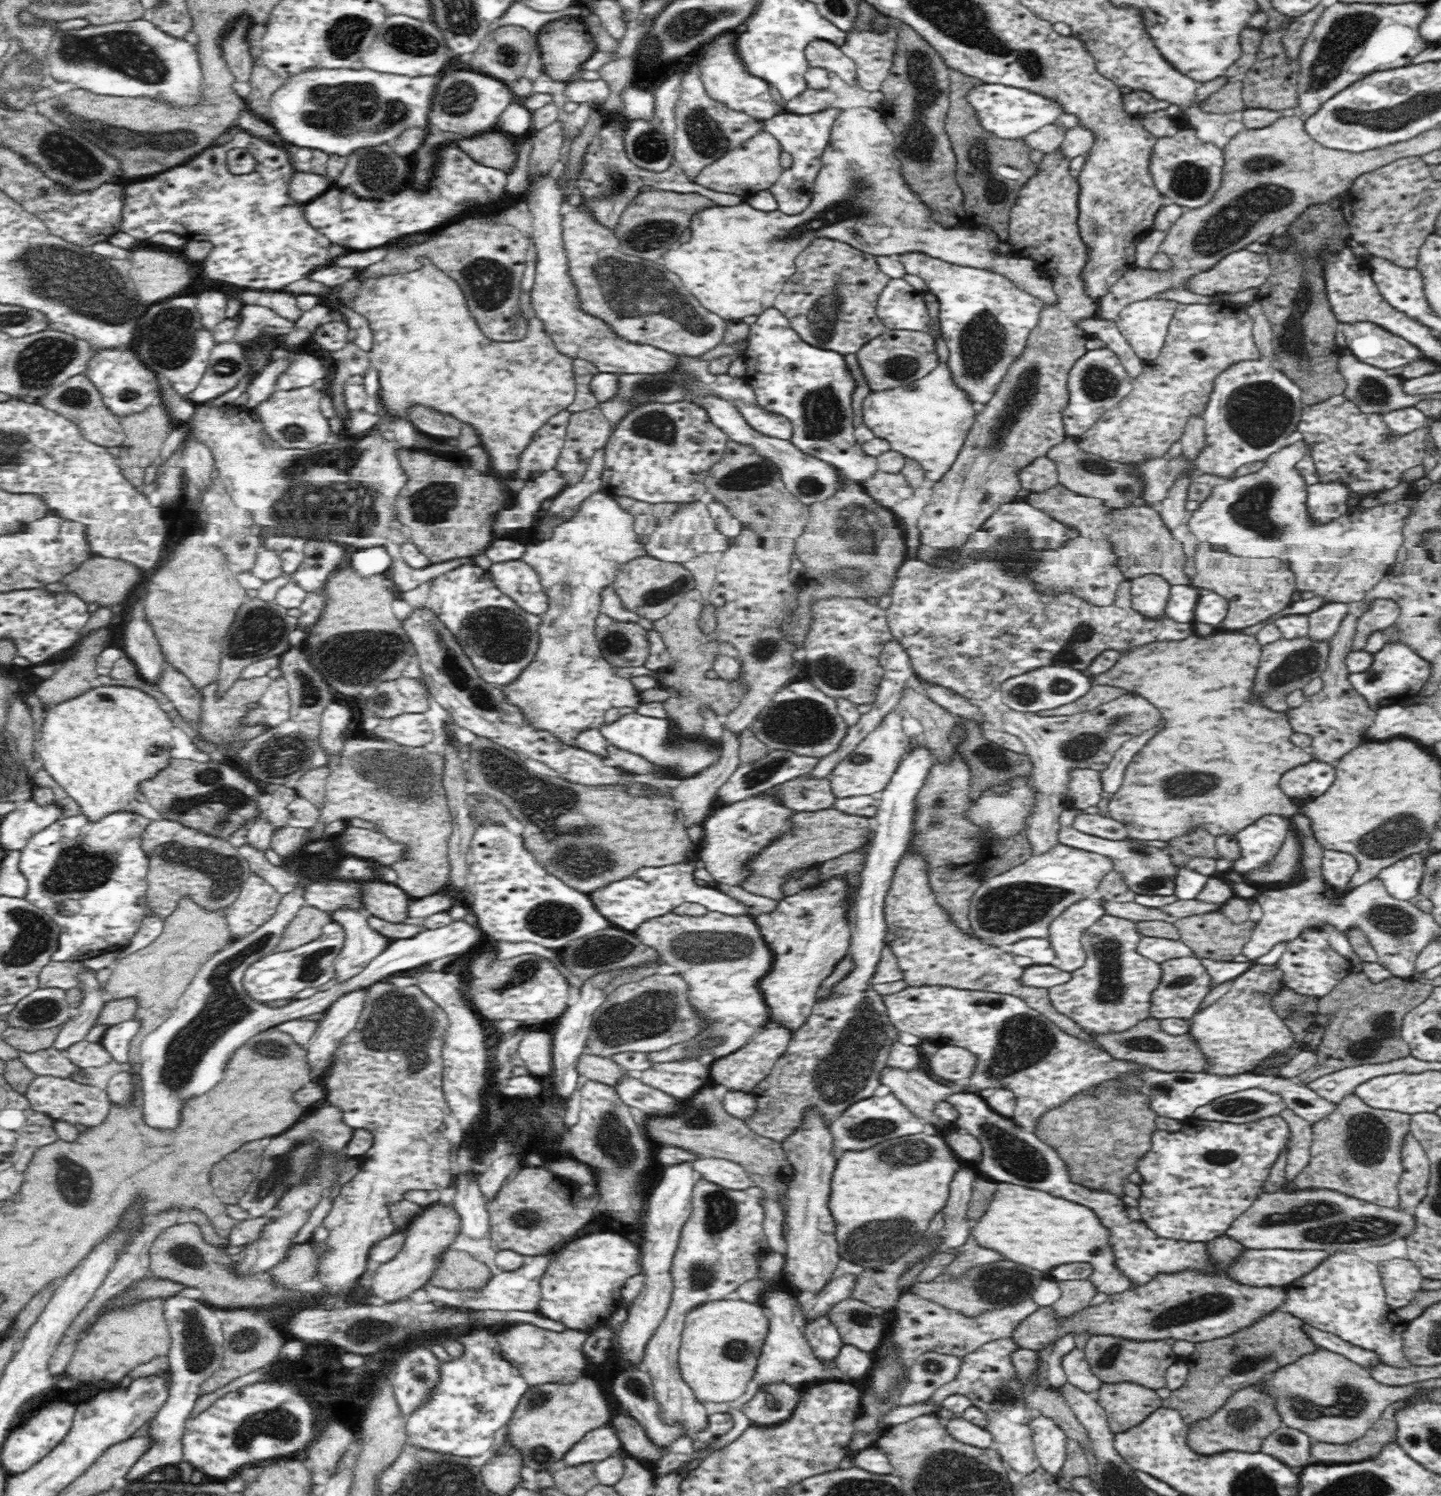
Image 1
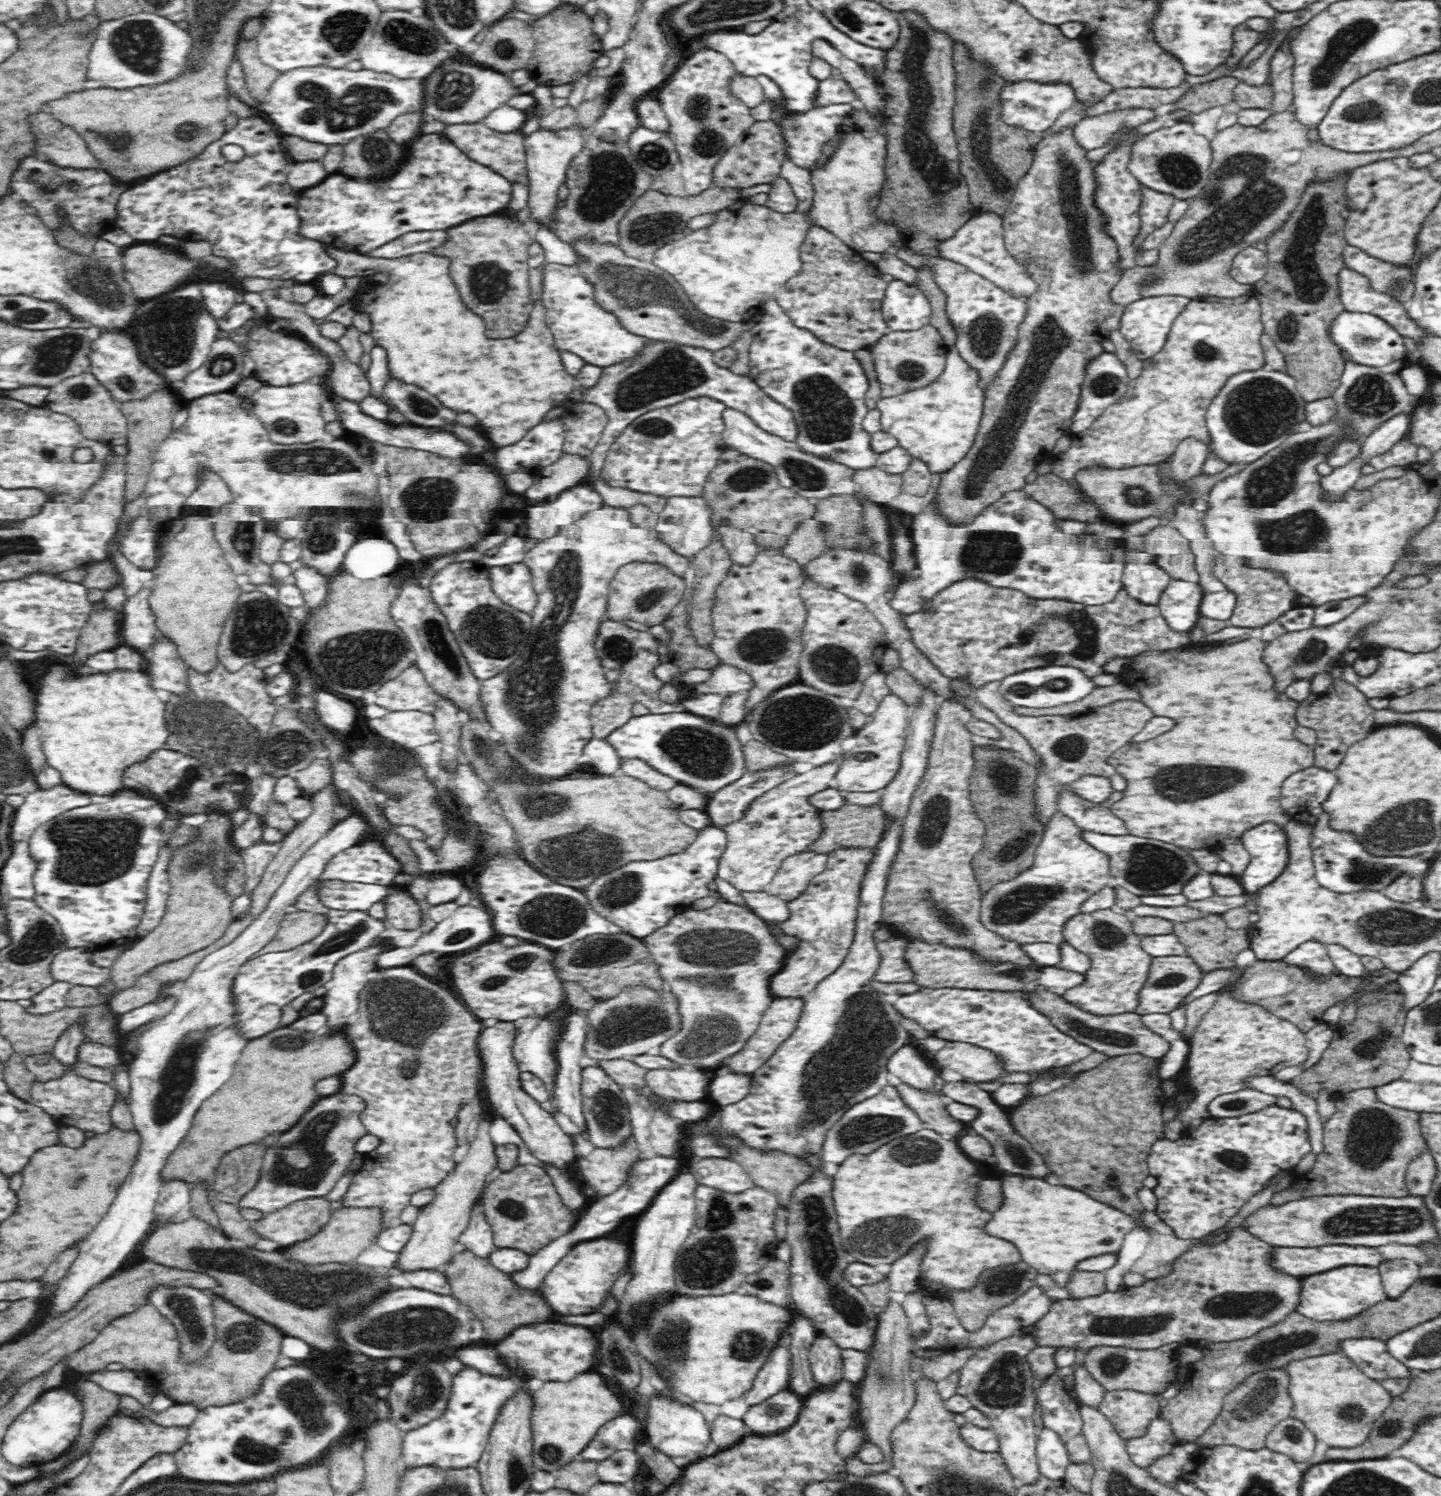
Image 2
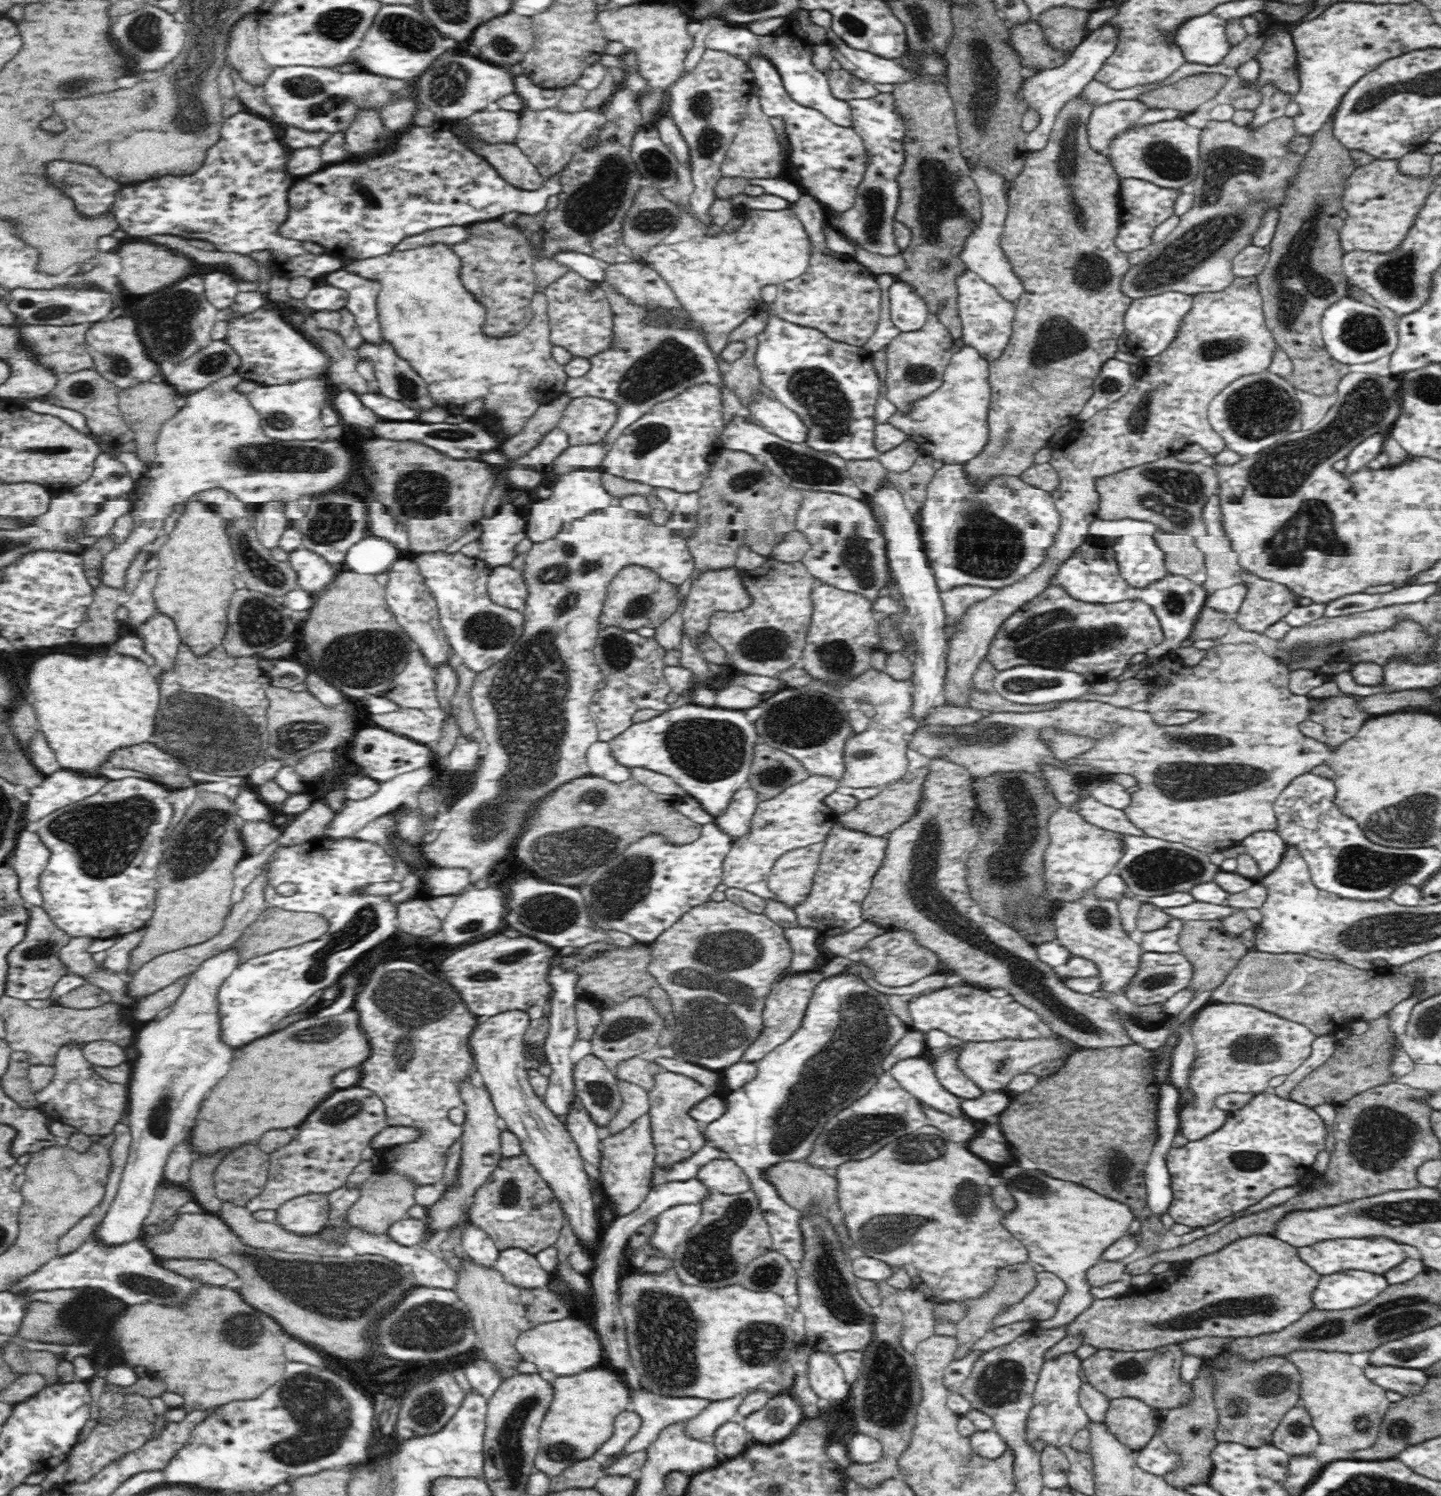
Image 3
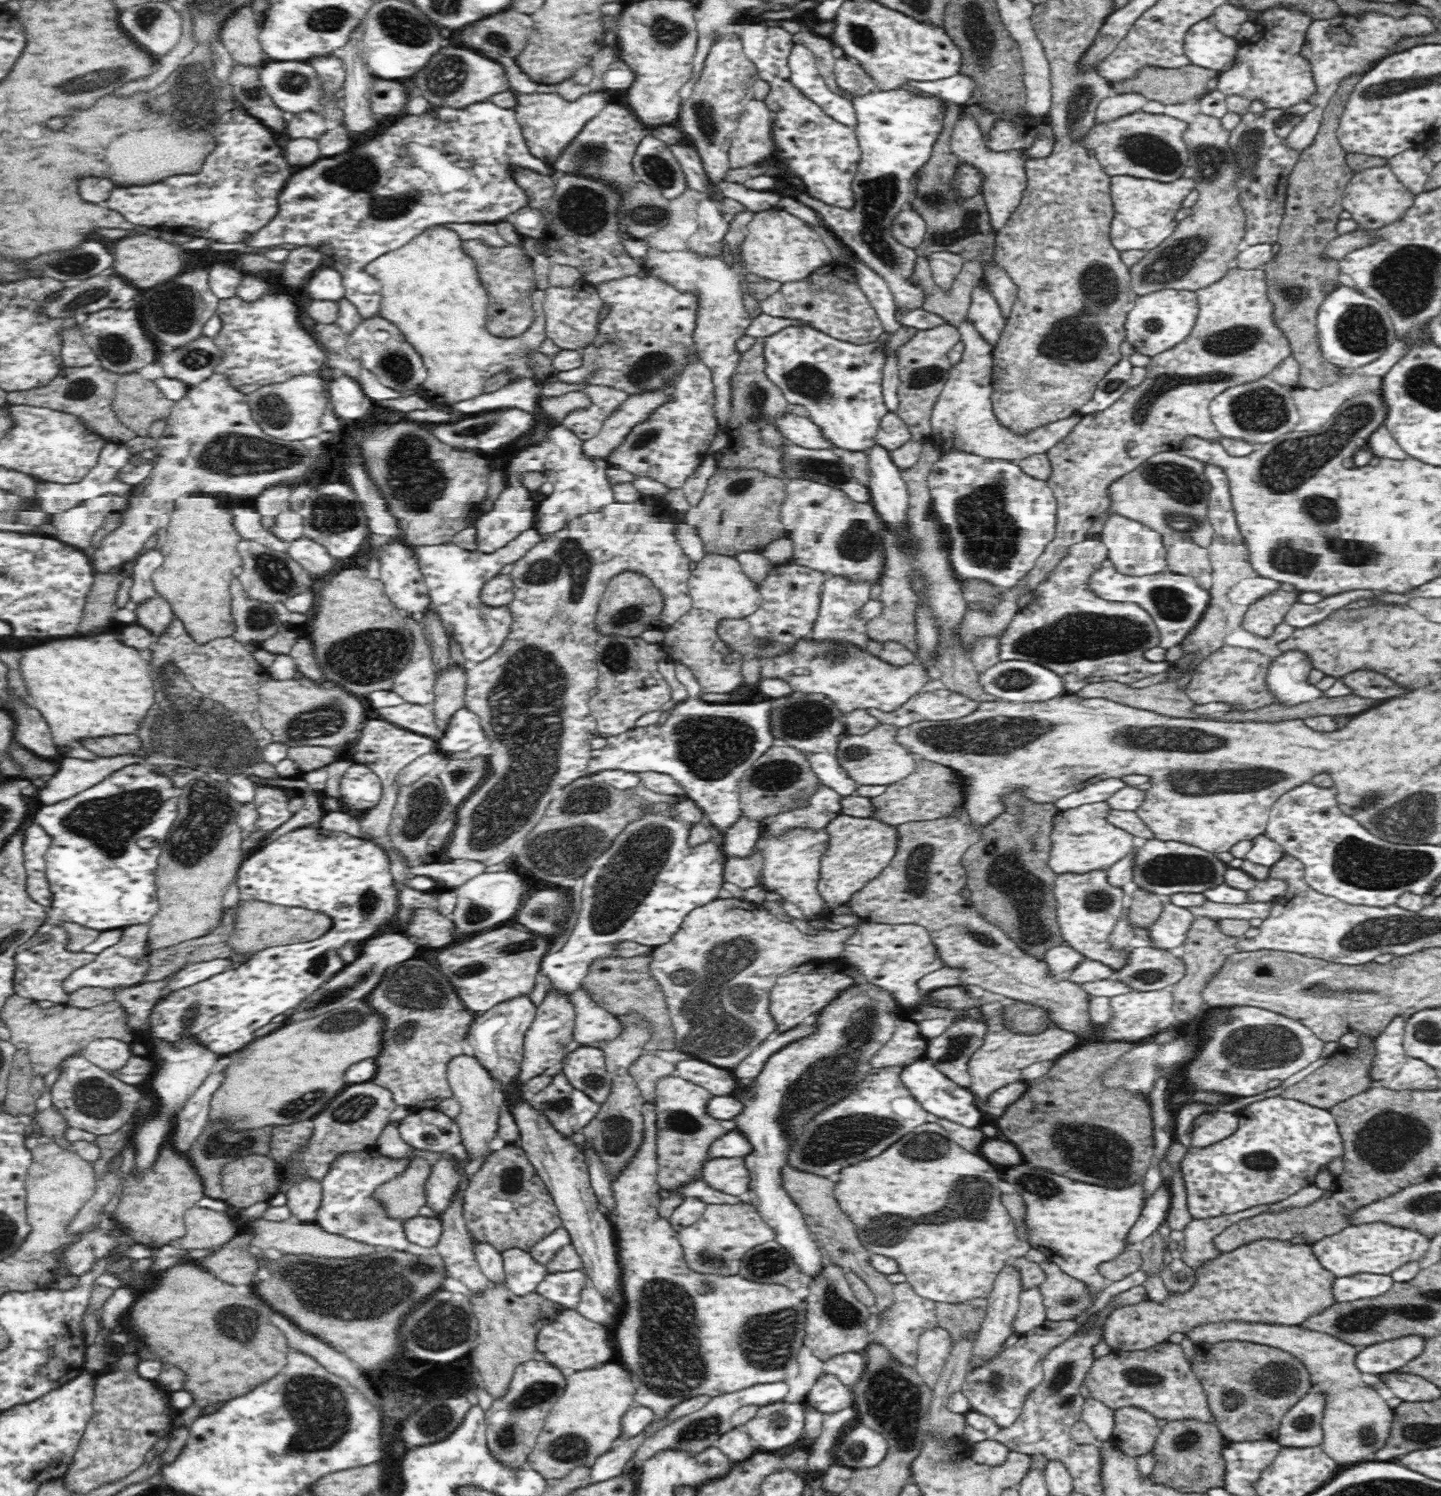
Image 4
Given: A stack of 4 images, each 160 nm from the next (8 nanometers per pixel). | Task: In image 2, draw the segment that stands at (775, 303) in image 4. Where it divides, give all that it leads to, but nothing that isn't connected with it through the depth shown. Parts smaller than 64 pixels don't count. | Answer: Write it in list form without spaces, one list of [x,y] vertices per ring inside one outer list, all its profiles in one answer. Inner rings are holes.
[[[789,159],[784,162],[779,177],[782,177],[790,183],[794,195],[802,200],[798,200],[797,211],[808,212],[811,206],[814,206],[814,188],[811,184],[811,172],[806,166],[793,164]],[[817,225],[810,226],[810,228],[820,228],[820,230],[810,230],[810,232],[808,232],[808,234],[806,234],[805,236],[805,240],[802,243],[801,248],[802,270],[800,270],[798,276],[790,278],[790,281],[788,281],[786,284],[782,285],[780,288],[777,289],[777,292],[774,295],[775,301],[782,307],[782,310],[785,310],[785,313],[791,318],[791,321],[798,328],[809,330],[810,333],[814,334],[814,336],[817,336],[819,340],[825,342],[826,344],[830,344],[832,346],[835,346],[836,348],[841,348],[842,350],[848,351],[857,351],[860,349],[864,349],[870,345],[873,345],[877,340],[880,340],[882,336],[888,334],[891,331],[889,326],[886,324],[886,321],[882,317],[882,305],[880,304],[880,301],[883,299],[883,296],[885,294],[888,282],[884,282],[884,280],[882,280],[883,275],[880,271],[877,270],[877,268],[872,262],[864,259],[862,255],[860,255],[860,253],[855,250],[852,250],[848,245],[846,245],[845,242],[842,242],[842,240],[840,240],[837,236],[834,236],[834,234],[828,232],[828,230],[822,230],[822,228]],[[830,300],[834,300],[834,304],[838,304],[838,306],[846,308],[846,314],[848,314],[848,312],[870,312],[870,314],[876,314],[876,320],[874,320],[874,322],[860,322],[860,320],[858,320],[858,318],[856,318],[854,314],[850,314],[850,316],[846,316],[846,318],[844,318],[844,316],[838,316],[838,312],[834,312],[834,310],[828,310],[828,308],[824,308],[824,306],[832,304]]]

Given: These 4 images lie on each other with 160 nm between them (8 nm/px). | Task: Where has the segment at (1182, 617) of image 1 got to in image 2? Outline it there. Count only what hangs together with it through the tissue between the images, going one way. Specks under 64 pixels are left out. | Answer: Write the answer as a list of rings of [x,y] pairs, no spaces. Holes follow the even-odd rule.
[[[1171,578],[1157,606],[1171,630],[1190,632],[1197,627],[1203,596],[1199,583]]]

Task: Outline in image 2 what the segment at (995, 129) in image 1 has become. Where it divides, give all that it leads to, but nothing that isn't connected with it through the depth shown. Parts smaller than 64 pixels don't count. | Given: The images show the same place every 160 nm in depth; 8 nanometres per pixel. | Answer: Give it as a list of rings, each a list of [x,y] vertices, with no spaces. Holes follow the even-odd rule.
[[[1030,80],[1008,83],[999,92],[1001,98],[1001,118],[1006,125],[1020,127],[1026,131],[1046,135],[1058,117],[1076,102],[1073,88],[1065,82],[1034,82]]]

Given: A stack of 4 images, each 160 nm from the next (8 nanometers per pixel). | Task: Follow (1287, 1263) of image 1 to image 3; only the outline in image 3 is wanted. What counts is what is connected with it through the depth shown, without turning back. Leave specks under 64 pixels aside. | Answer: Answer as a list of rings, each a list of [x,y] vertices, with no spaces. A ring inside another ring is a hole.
[[[1386,1237],[1332,1238],[1330,1241],[1303,1246],[1297,1252],[1298,1257],[1322,1277],[1345,1270],[1363,1270],[1383,1275],[1409,1257],[1404,1245]]]

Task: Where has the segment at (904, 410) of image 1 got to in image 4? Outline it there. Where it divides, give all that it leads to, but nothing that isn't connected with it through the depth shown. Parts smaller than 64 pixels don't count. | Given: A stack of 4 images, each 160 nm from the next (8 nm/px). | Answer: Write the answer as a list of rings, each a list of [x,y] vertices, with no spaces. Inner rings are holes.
[[[964,319],[957,327],[964,343],[962,358],[950,369],[950,376],[933,406],[932,426],[934,438],[954,438],[954,448],[966,453],[977,454],[978,457],[998,458],[1014,462],[1024,460],[1032,454],[1042,454],[1056,446],[1062,438],[1073,432],[1074,426],[1080,422],[1081,415],[1074,414],[1068,418],[1051,422],[1038,429],[1028,430],[1025,434],[1017,434],[999,424],[995,418],[991,394],[993,391],[993,348],[974,329],[969,319]]]

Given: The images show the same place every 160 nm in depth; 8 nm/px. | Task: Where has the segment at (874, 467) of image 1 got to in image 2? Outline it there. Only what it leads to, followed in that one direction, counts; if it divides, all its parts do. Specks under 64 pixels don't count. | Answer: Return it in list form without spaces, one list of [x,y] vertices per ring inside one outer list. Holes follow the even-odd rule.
[[[774,297],[766,300],[763,306],[762,320],[750,330],[753,339],[749,350],[749,376],[767,396],[783,404],[793,413],[799,430],[795,441],[804,452],[832,459],[853,470],[875,466],[878,454],[872,450],[871,434],[862,426],[870,410],[866,404],[872,381],[855,358],[855,351],[842,350],[826,344],[809,330],[798,328]]]

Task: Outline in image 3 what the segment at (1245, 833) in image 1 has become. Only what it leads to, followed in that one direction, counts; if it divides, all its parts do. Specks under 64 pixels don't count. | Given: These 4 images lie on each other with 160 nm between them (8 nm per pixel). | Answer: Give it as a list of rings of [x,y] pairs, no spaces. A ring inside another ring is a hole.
[[[1258,831],[1240,842],[1260,867],[1261,874],[1270,874],[1283,860],[1287,844],[1276,831]]]

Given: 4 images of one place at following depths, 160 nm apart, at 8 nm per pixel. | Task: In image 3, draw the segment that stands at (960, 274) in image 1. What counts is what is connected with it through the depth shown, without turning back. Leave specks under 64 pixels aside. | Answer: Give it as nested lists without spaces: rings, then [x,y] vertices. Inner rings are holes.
[[[964,272],[957,284],[957,309],[962,325],[962,340],[967,346],[972,346],[979,356],[986,361],[996,361],[1012,337],[1012,322],[1016,302],[1006,301],[994,286],[984,282],[974,272]]]

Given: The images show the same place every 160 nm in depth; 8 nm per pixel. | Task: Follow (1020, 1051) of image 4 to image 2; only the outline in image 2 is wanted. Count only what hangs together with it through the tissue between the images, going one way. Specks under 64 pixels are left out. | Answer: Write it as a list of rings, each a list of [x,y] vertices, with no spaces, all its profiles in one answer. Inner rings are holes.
[[[948,1041],[944,1048],[934,1053],[934,1058],[939,1066],[948,1066],[974,1083],[998,1081],[1006,1075],[998,1056],[970,1043]]]

